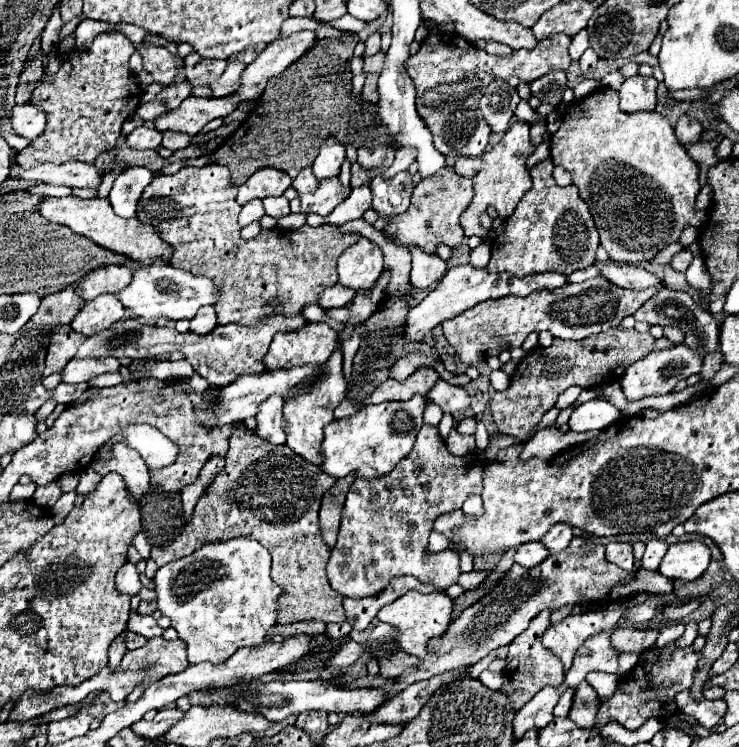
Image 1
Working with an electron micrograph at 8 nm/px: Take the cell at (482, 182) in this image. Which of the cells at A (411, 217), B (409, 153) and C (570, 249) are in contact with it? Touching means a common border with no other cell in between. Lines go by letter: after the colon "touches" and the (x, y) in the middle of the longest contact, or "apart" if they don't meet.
A: touches (471, 199)
B: apart
C: touches (523, 195)

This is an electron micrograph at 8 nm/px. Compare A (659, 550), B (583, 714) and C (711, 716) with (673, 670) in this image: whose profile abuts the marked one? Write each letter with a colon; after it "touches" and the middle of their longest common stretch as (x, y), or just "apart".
A: apart
B: touches (596, 714)
C: touches (675, 698)

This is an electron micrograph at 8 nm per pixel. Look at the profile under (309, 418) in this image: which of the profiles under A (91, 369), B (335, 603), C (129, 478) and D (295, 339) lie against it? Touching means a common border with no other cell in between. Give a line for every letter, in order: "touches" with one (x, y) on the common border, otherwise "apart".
A: apart
B: touches (301, 456)
C: apart
D: touches (331, 353)

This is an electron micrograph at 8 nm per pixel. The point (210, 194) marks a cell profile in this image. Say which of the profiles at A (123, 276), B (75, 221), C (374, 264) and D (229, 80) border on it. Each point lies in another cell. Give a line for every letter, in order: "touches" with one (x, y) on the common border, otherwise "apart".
A: apart
B: touches (159, 236)
C: touches (339, 257)
D: apart

